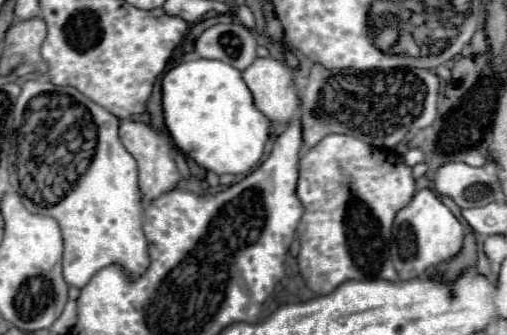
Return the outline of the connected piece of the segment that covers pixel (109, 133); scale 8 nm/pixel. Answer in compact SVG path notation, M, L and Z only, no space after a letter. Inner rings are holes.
M84 101L84 105L88 105L92 121L96 121L96 133L100 133L96 161L92 161L92 169L88 169L88 173L84 173L84 177L80 177L80 181L68 191L68 197L48 209L38 209L40 215L58 221L64 237L64 279L78 289L82 289L96 271L108 265L120 265L130 279L138 279L148 269L148 243L142 233L144 205L140 203L138 169L134 157L118 137L120 119L94 101Z

